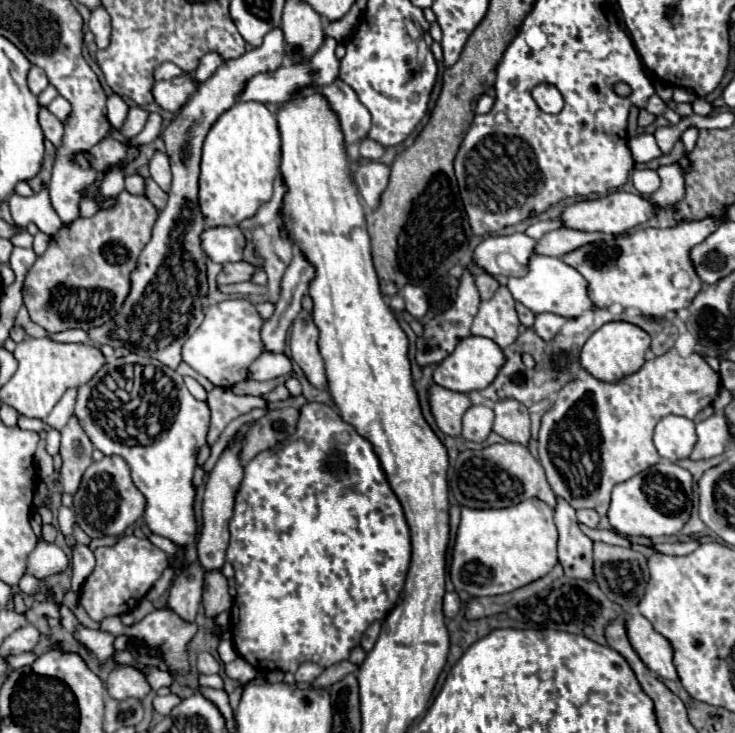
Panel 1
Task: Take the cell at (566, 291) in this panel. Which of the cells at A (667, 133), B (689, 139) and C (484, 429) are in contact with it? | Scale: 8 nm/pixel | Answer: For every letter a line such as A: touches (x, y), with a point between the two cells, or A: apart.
A: apart
B: apart
C: apart

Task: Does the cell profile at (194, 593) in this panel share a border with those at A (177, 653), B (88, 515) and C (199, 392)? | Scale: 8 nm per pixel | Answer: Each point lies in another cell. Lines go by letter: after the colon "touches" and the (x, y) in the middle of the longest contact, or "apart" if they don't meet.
A: touches (179, 616)
B: apart
C: apart

